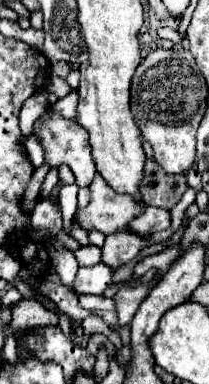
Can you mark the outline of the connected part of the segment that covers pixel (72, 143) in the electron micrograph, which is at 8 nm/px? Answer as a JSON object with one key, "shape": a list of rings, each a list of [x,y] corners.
{"shape":[[[51,108],[45,110],[45,114],[35,122],[33,132],[35,138],[39,138],[41,148],[45,152],[45,164],[49,168],[59,168],[61,164],[67,164],[75,176],[75,184],[79,188],[85,188],[93,182],[95,176],[95,164],[91,160],[91,146],[87,146],[87,132],[71,118],[63,118],[61,114],[53,112]]]}

